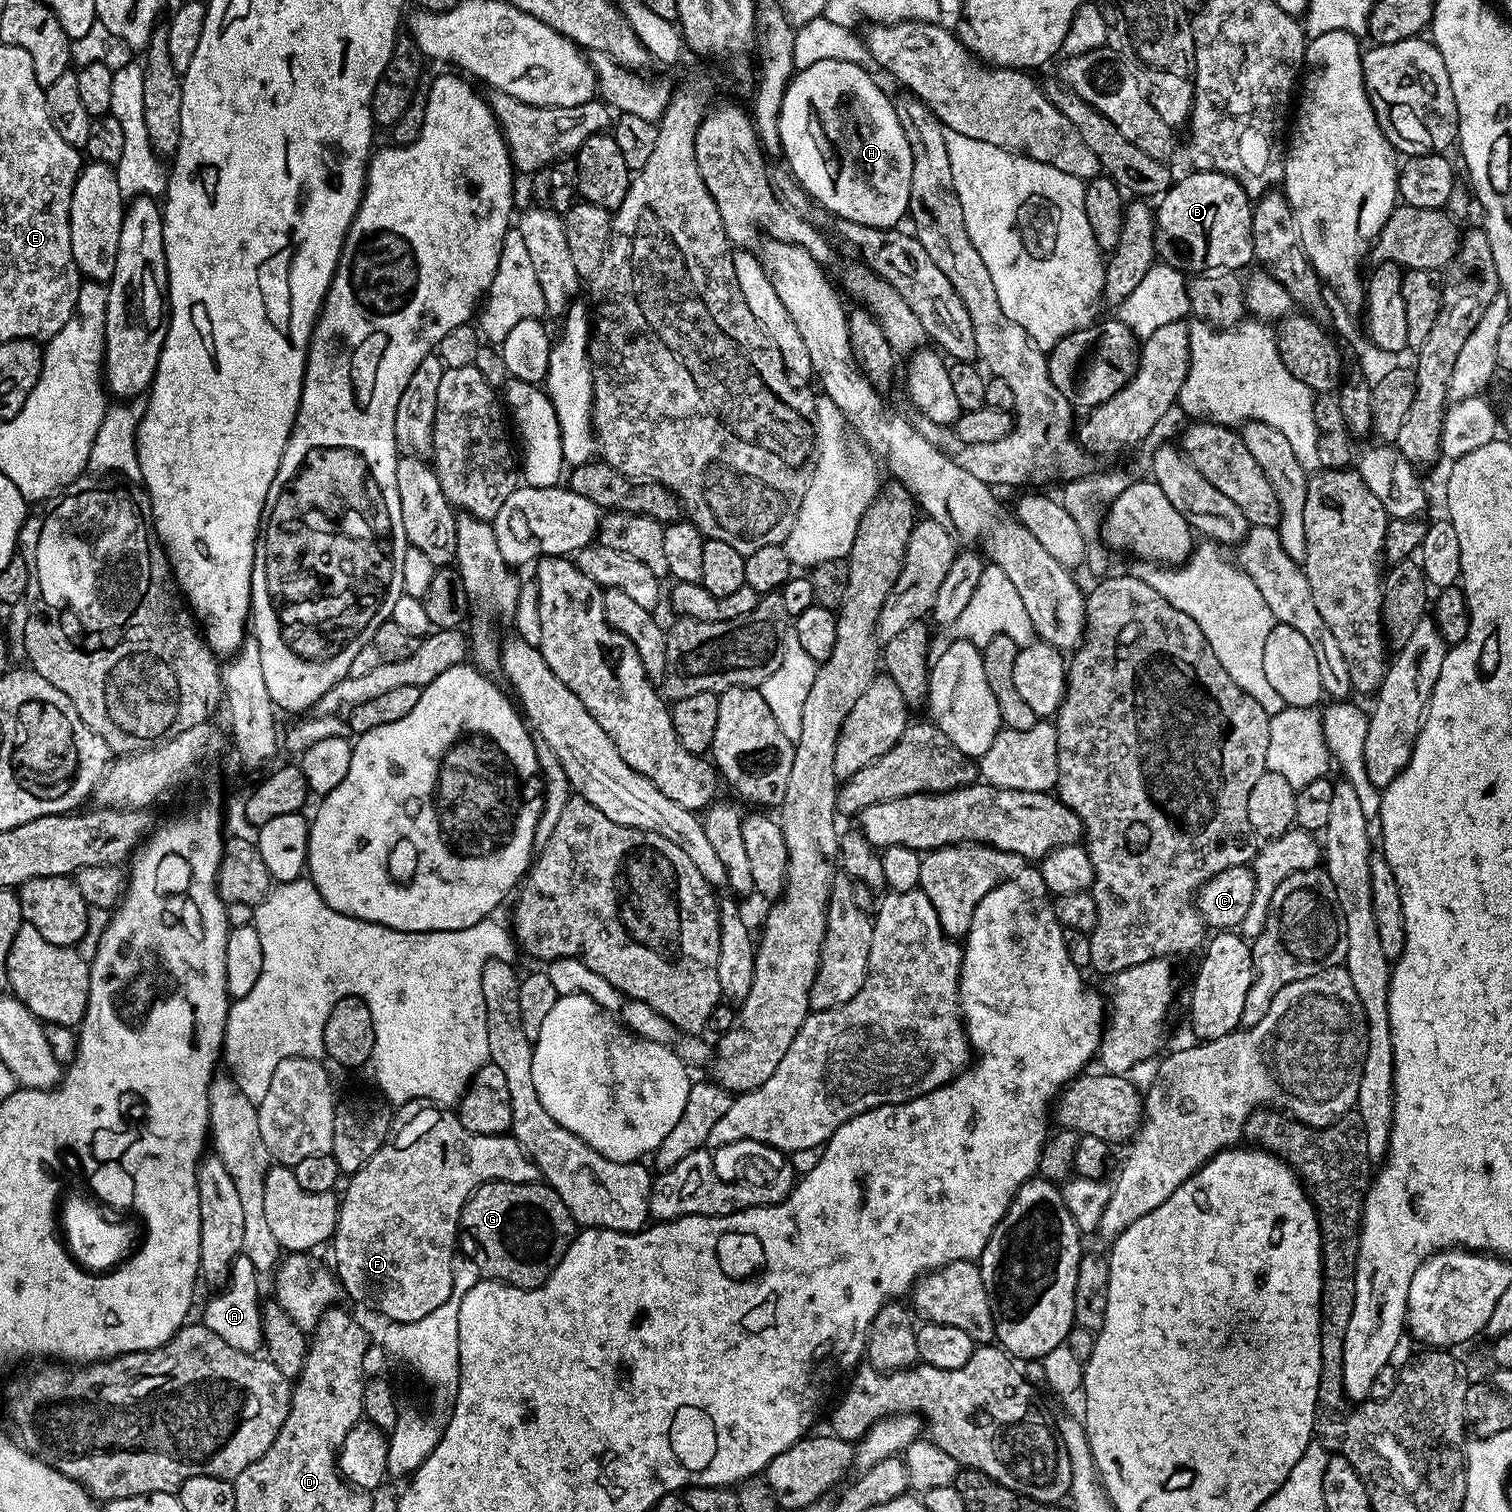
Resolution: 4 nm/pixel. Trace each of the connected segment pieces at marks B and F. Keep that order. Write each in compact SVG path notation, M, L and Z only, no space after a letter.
M1189 171L1189 176L1184 176L1175 181L1172 187L1159 197L1155 205L1157 257L1171 268L1185 274L1195 274L1222 268L1225 270L1241 270L1249 263L1253 263L1252 254L1252 206L1253 201L1246 194L1246 190L1233 176L1221 172Z
M420 1106L417 1108L420 1109L409 1120L404 1120L401 1124L399 1121L395 1125L394 1131L384 1141L384 1145L376 1151L374 1158L370 1158L370 1162L366 1162L366 1166L362 1166L347 1177L348 1189L345 1190L344 1197L342 1195L339 1197L340 1213L336 1219L336 1232L330 1241L332 1256L336 1259L334 1275L342 1289L343 1295L345 1297L348 1295L350 1299L357 1300L358 1303L365 1304L368 1308L373 1308L378 1315L385 1316L385 1321L393 1324L418 1322L418 1318L426 1318L426 1314L430 1314L433 1310L438 1310L438 1306L442 1306L442 1302L446 1302L446 1298L450 1298L452 1293L452 1261L457 1259L458 1256L460 1211L464 1209L465 1202L483 1184L489 1184L491 1180L509 1180L519 1184L535 1184L541 1179L538 1166L528 1157L524 1147L517 1142L515 1136L511 1134L503 1136L474 1134L470 1130L466 1130L466 1126L462 1126L459 1115L455 1111L445 1110L440 1106Z

